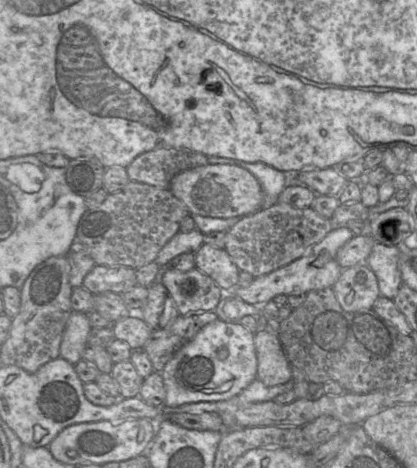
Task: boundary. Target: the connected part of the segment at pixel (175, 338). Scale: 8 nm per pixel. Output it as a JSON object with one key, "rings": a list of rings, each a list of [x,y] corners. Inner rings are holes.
{"rings":[[[214,311],[196,312],[179,315],[161,330],[150,335],[142,350],[149,357],[153,369],[162,372],[172,357],[186,345],[205,325],[217,320]]]}

